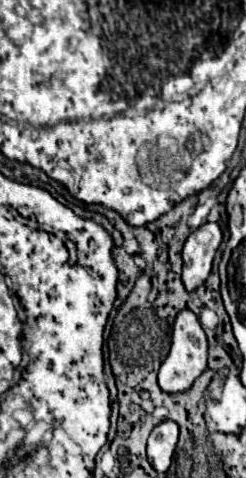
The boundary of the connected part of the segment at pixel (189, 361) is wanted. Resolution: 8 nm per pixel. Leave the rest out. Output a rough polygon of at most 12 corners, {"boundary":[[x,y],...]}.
{"boundary":[[184,308],[158,372],[164,392],[188,390],[206,370],[208,342]]}

